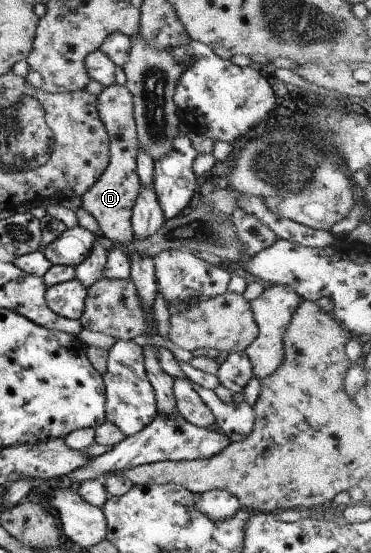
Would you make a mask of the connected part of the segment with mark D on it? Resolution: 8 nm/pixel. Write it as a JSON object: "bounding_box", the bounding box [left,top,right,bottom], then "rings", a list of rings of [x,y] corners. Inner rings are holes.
{"bounding_box":[80,85,140,246],"rings":[[[124,85],[103,87],[96,96],[96,111],[107,133],[108,161],[105,170],[80,197],[80,206],[87,210],[99,226],[98,235],[108,245],[125,246],[132,239],[132,206],[140,191],[140,180],[136,173],[138,140],[132,115],[132,96]]]}

